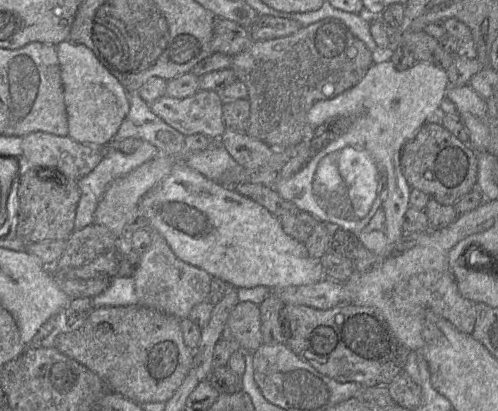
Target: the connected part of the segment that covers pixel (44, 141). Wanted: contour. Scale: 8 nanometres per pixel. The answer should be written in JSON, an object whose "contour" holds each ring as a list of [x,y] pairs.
{"contour":[[[34,132],[22,137],[22,155],[19,159],[25,170],[28,168],[44,169],[46,172],[37,172],[38,177],[43,177],[43,174],[65,175],[67,178],[79,180],[83,176],[90,173],[104,158],[107,152],[114,148],[123,153],[134,152],[142,143],[139,138],[128,137],[122,141],[111,140],[108,144],[91,144],[80,143],[67,136],[57,136],[45,132]]]}

